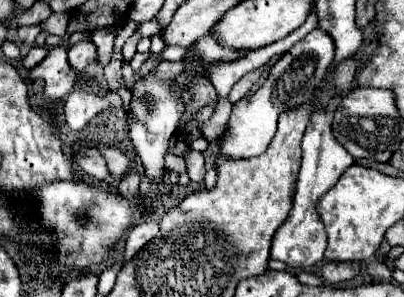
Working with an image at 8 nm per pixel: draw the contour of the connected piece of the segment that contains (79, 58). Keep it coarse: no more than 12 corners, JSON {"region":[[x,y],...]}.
{"region":[[82,40],[68,48],[68,62],[84,74],[96,60],[92,40]]}

